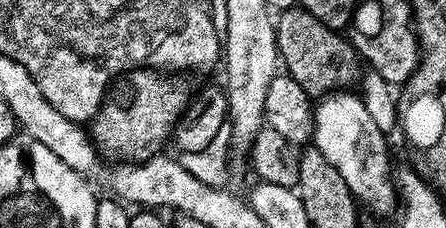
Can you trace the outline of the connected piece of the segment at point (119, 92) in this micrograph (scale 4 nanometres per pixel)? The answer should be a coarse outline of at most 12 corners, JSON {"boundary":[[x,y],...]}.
{"boundary":[[158,69],[127,71],[92,120],[103,156],[165,148],[192,95]]}

